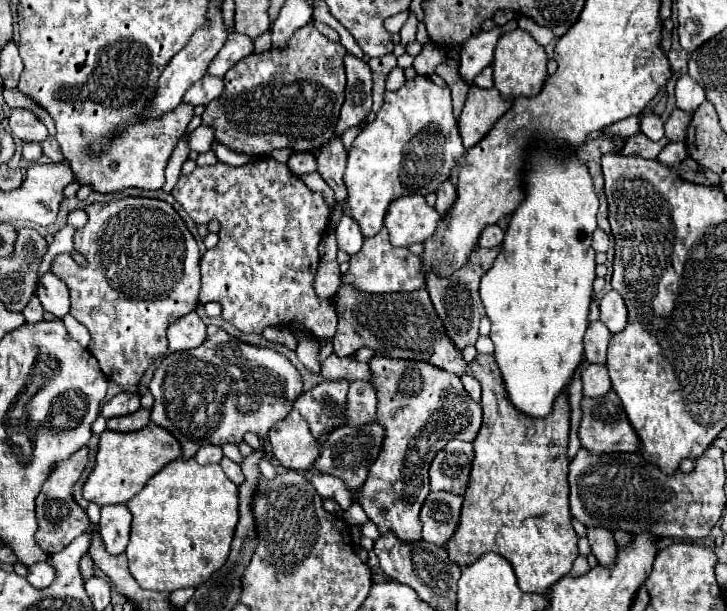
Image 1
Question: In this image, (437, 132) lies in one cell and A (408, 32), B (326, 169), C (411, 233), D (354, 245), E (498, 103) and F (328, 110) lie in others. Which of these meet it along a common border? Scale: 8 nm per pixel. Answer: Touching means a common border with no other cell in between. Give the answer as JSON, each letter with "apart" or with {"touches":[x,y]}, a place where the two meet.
{"A":"apart","B":{"touches":[344,180]},"C":{"touches":[397,199]},"D":{"touches":[355,223]},"E":{"touches":[460,136]},"F":"apart"}

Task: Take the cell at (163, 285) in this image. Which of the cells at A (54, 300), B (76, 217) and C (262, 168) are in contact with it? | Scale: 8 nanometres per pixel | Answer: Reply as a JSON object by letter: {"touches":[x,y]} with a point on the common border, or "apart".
{"A":{"touches":[65,284]},"B":{"touches":[86,220]},"C":{"touches":[199,277]}}

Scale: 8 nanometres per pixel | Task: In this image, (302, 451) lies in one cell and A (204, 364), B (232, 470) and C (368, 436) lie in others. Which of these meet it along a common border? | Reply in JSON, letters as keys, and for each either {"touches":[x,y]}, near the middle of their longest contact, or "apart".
{"A":{"touches":[276,422]},"B":"apart","C":{"touches":[317,457]}}

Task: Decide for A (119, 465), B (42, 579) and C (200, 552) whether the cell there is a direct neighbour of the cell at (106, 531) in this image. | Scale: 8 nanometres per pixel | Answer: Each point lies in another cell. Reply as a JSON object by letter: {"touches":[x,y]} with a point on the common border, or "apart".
{"A":{"touches":[113,503]},"B":"apart","C":{"touches":[130,525]}}

